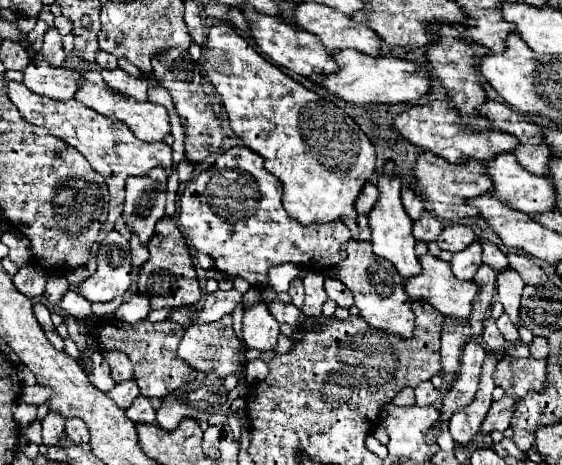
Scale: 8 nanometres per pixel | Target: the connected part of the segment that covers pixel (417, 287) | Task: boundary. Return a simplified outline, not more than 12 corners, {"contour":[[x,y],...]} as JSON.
{"contour":[[420,257],[406,293],[442,315],[466,319],[474,281],[458,281],[448,261]]}

